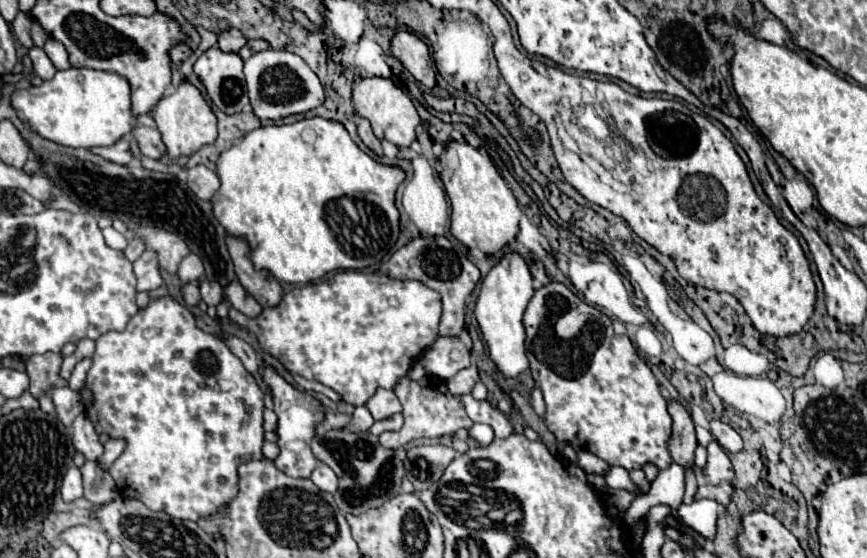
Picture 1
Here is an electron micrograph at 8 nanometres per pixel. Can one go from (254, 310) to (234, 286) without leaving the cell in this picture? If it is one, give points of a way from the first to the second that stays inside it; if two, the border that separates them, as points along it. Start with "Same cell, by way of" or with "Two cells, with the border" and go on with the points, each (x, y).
Same cell, by way of (247, 309)

